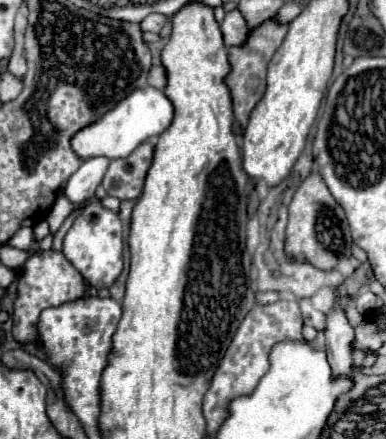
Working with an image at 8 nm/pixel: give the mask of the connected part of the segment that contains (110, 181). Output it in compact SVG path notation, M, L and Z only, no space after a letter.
M144 141L138 149L132 151L130 157L110 161L102 181L102 187L108 191L108 195L118 199L136 199L142 193L144 177L152 163L152 151L154 143Z

